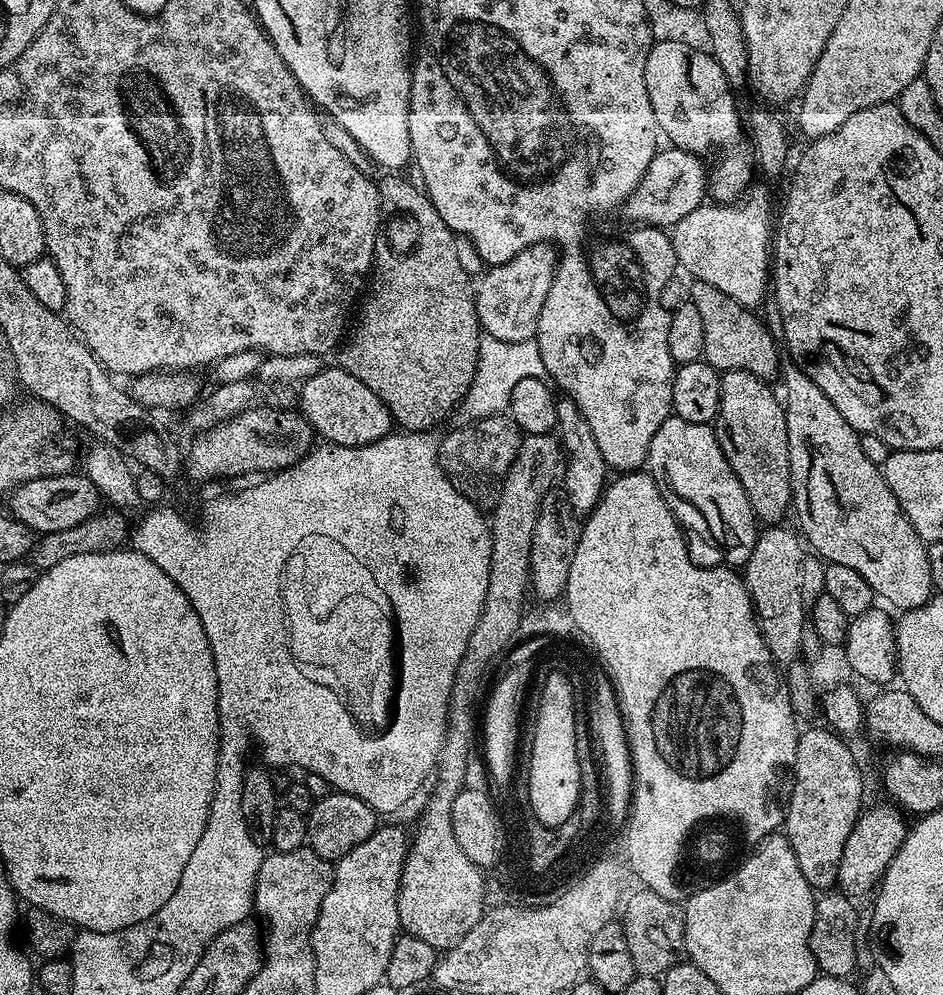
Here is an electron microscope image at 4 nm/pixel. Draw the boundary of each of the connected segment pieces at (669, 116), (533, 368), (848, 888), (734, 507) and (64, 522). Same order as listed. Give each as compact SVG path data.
M657 40L653 43L652 48L648 51L648 57L646 58L646 94L650 94L650 106L654 106L654 118L656 119L657 129L662 133L669 141L667 142L671 147L680 149L681 152L695 152L699 153L700 148L728 148L724 152L724 157L717 162L716 165L711 165L710 175L706 180L706 188L710 193L711 199L716 202L731 202L733 200L739 200L745 192L748 191L750 185L753 183L754 177L752 177L752 160L753 157L743 152L740 148L732 148L740 140L740 116L736 113L736 98L732 94L734 93L734 88L728 83L728 78L726 74L723 73L722 66L719 62L715 60L714 57L708 52L699 52L699 50L683 44L681 42L672 41L660 41Z
M487 334L481 335L474 382L468 388L467 395L457 405L456 411L449 414L447 427L450 430L468 428L477 420L505 413L514 387L518 386L523 378L543 379L546 375L545 362L542 361L540 347L534 338L508 343Z
M887 803L865 807L856 819L854 830L850 830L850 838L846 838L846 846L842 846L842 862L838 862L836 884L839 891L849 898L864 896L868 891L871 893L879 885L888 864L908 837L909 825L904 824L905 813L895 803Z
M674 414L669 416L666 422L662 422L662 426L658 426L658 434L654 434L650 442L646 468L651 472L668 509L691 535L693 532L706 543L713 544L728 559L725 561L729 565L742 566L748 561L756 545L758 521L752 512L750 498L746 498L742 482L738 482L726 454L722 454L722 446L712 424L691 424Z
M84 474L68 475L43 476L18 485L10 493L11 515L37 534L68 530L95 516L101 507L99 504L102 504L102 497L95 485Z

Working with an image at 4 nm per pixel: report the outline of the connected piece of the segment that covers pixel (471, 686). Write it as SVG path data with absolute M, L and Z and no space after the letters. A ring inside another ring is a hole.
M525 435L518 446L518 454L504 479L496 507L490 512L492 553L490 554L490 582L486 602L482 606L480 622L466 654L456 671L452 697L448 703L448 729L442 742L440 757L436 759L434 781L436 785L424 804L424 813L416 824L416 833L410 836L404 869L398 890L398 918L407 935L430 942L437 950L447 950L457 944L461 933L476 920L480 908L480 878L468 863L458 838L454 838L452 811L454 798L466 786L468 776L468 747L472 744L472 731L478 724L472 721L472 707L476 704L476 691L488 672L488 663L516 636L520 628L520 611L524 608L524 591L530 588L530 550L534 542L534 526L542 498L553 491L562 464L562 444L555 435Z

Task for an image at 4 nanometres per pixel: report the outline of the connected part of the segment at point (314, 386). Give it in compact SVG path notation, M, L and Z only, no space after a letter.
M333 366L333 368L321 367L313 377L299 385L300 407L299 411L306 417L314 429L315 435L320 436L321 441L337 448L361 448L363 444L373 444L381 440L383 436L393 431L394 421L390 410L354 374L350 374L345 368Z

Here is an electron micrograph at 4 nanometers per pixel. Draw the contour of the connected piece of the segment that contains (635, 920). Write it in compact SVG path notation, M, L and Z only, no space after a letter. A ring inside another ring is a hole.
M639 890L622 904L622 927L626 946L630 946L630 958L641 976L663 977L685 955L684 909L677 901L667 900L647 890Z

